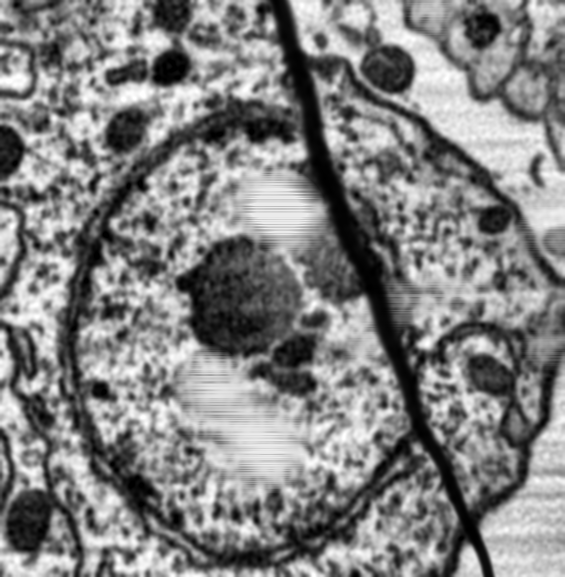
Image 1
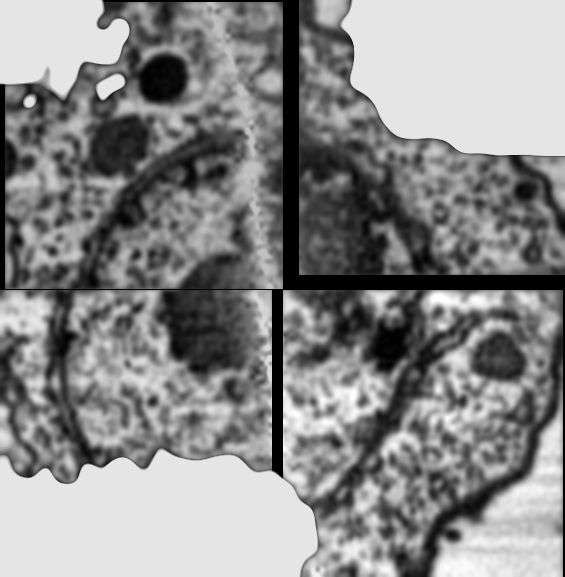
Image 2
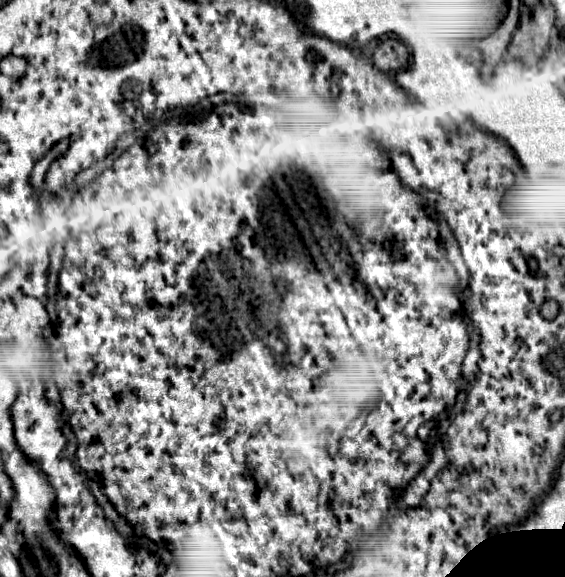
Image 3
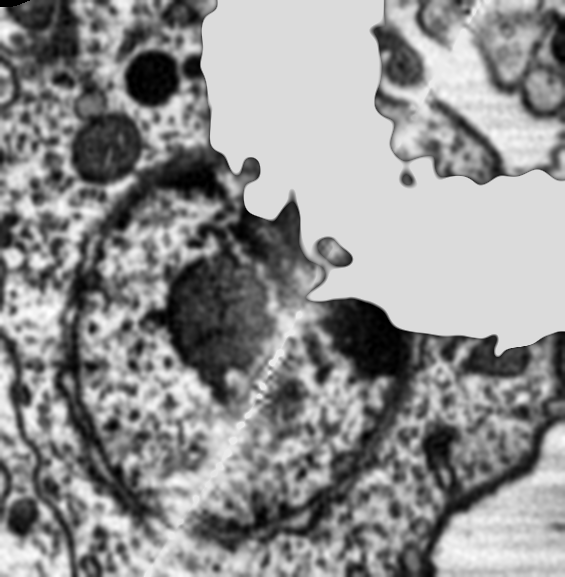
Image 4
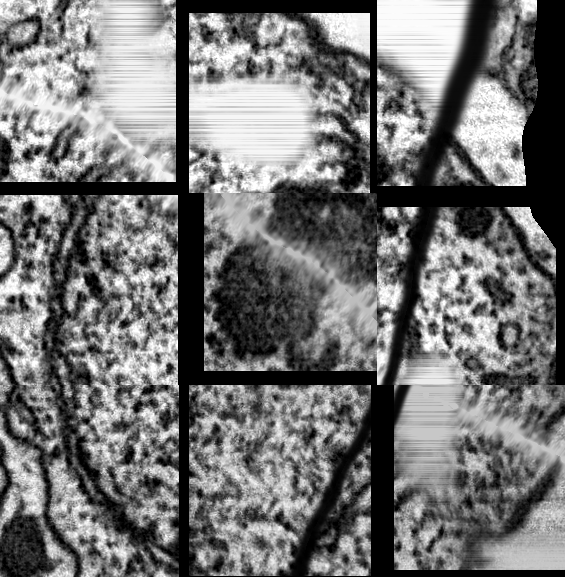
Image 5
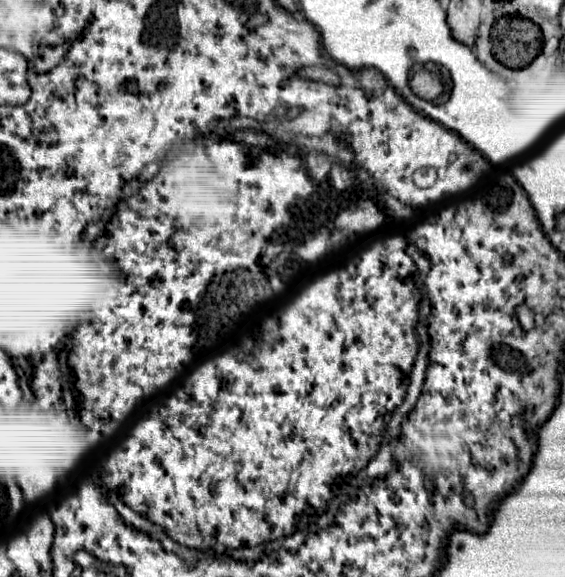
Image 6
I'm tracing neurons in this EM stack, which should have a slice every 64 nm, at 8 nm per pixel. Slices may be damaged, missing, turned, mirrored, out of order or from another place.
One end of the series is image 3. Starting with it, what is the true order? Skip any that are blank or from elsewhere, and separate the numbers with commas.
3, 5, 6, 1, 2, 4

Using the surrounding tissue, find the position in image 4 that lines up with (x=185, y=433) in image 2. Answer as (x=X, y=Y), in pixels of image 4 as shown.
(x=189, y=434)

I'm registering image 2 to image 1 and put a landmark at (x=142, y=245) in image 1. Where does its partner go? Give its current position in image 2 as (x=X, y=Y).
(x=133, y=258)

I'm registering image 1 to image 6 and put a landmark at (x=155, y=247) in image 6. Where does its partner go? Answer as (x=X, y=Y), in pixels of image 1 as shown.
(x=155, y=220)

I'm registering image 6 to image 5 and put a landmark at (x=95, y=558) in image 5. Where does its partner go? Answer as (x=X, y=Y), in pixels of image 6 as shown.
(x=66, y=524)

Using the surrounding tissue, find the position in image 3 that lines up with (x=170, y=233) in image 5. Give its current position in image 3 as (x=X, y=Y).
(x=164, y=226)

